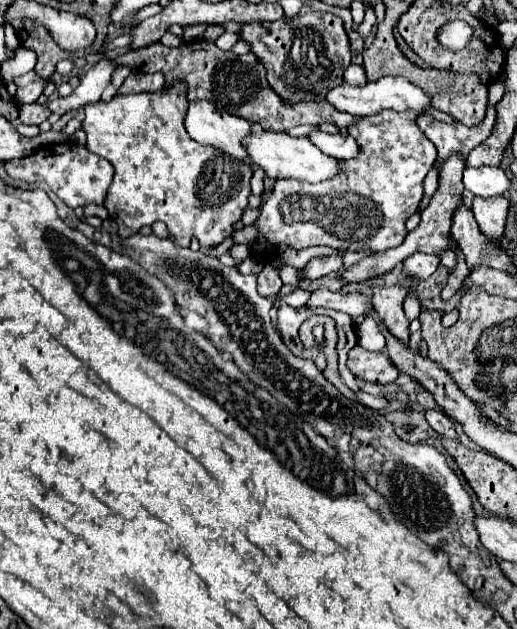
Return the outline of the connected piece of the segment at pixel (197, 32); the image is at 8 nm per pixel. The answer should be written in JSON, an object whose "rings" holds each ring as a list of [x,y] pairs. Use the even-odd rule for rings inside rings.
{"rings":[[[194,25],[182,27],[185,41],[190,42],[194,39],[202,39],[207,26],[208,25]]]}

